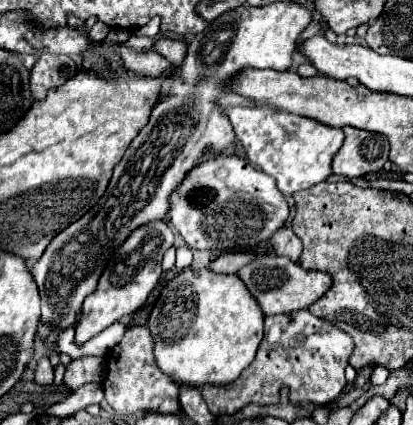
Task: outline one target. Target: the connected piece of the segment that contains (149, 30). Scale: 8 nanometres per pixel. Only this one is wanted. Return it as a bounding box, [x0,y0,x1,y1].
[133,16,161,38]

